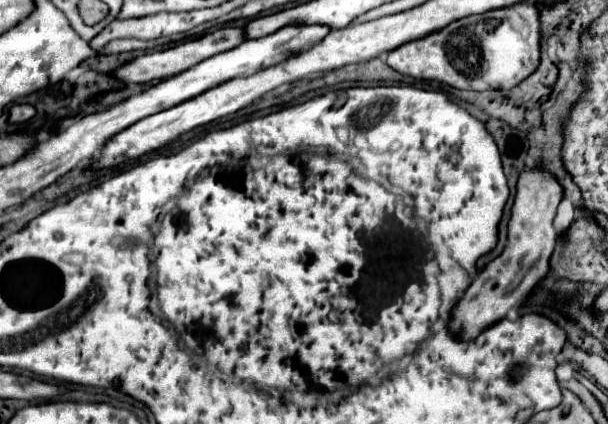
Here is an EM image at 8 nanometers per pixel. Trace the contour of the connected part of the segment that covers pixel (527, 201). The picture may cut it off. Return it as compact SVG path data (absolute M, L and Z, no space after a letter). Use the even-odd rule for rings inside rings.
M526 165L516 183L516 197L512 205L512 217L508 223L508 245L500 257L490 261L482 273L476 275L472 285L464 291L462 299L454 305L450 317L450 329L458 339L472 341L482 331L502 321L506 313L542 279L548 271L548 261L556 243L554 217L562 199L562 185L554 173L548 173L540 165Z

